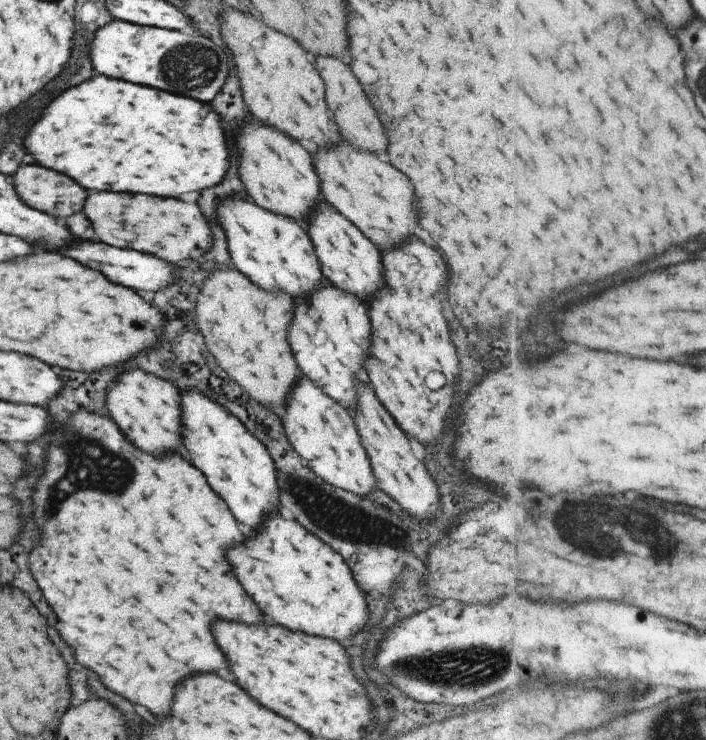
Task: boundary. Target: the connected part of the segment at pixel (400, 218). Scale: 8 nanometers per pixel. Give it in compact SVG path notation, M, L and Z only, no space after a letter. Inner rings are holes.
M342 142L336 150L334 148L322 148L318 152L318 156L316 156L316 172L318 172L320 180L322 180L324 198L344 218L348 218L354 226L358 226L360 232L366 238L369 238L372 244L376 244L380 251L396 248L396 246L404 244L408 238L412 238L414 228L418 226L416 196L414 196L410 180L400 170L396 170L392 164L386 164L384 160L380 160L378 156L374 156L370 152L356 152L346 142Z

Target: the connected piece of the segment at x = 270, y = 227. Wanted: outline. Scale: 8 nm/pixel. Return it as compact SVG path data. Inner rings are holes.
M236 196L218 206L218 218L222 222L222 232L226 233L231 265L246 274L250 282L258 284L258 288L268 292L288 292L288 296L296 300L314 294L325 282L306 227L290 216L276 216Z

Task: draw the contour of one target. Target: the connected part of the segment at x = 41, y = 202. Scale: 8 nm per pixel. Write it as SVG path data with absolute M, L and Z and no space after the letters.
M34 163L18 167L10 180L18 198L24 204L30 205L30 208L35 208L40 212L44 211L54 218L68 218L70 215L82 213L82 206L88 198L88 191L66 174Z

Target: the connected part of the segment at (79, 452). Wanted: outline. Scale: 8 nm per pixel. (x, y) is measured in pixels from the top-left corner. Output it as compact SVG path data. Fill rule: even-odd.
M88 410L76 412L68 424L56 426L48 444L46 472L32 506L52 504L54 508L46 518L42 512L36 518L44 538L30 554L30 570L58 616L56 628L74 650L78 664L94 670L108 690L142 704L154 716L170 716L174 690L186 676L228 668L214 642L212 624L216 620L262 622L260 608L248 598L226 560L226 552L242 544L244 534L226 502L212 492L200 470L178 454L154 458L140 452L108 416L90 414Z

